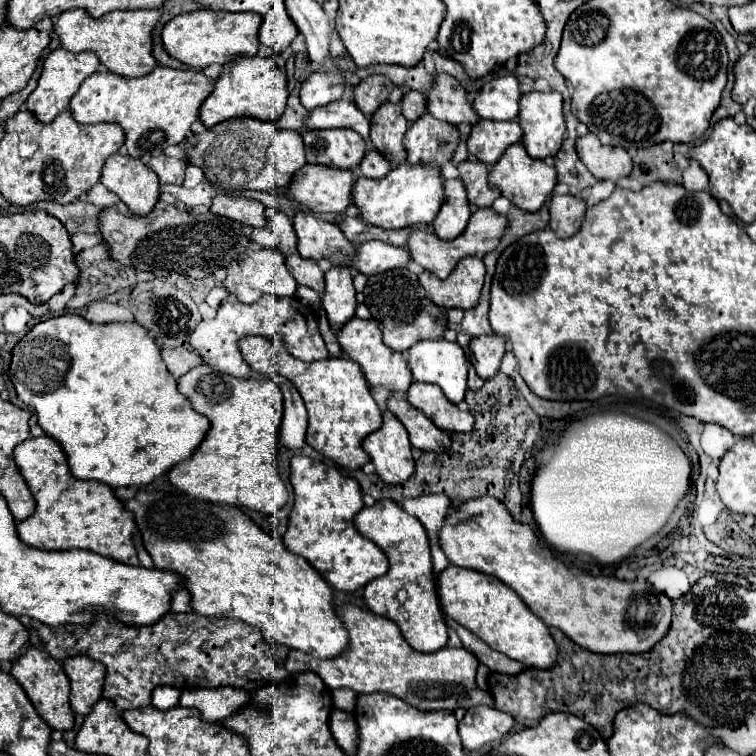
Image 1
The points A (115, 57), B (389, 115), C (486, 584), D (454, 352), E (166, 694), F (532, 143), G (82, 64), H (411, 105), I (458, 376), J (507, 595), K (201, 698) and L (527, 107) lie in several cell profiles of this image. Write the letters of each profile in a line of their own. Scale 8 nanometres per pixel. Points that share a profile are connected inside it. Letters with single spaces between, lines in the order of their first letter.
A
B
C J
D I
E
F L
G
H
K

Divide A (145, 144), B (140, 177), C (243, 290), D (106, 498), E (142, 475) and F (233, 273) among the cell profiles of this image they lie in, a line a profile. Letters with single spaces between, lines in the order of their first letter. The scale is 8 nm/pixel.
A
B
C F
D
E

